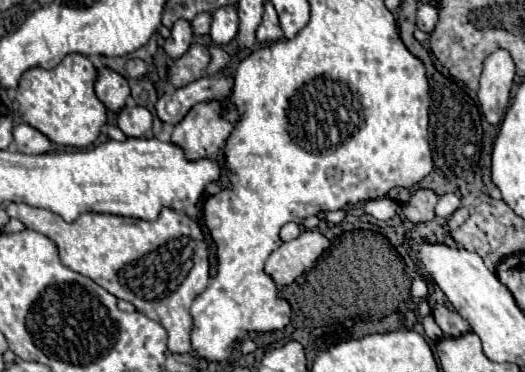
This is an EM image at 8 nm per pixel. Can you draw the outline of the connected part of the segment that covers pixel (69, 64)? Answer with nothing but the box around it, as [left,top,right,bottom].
[18,54,106,146]

